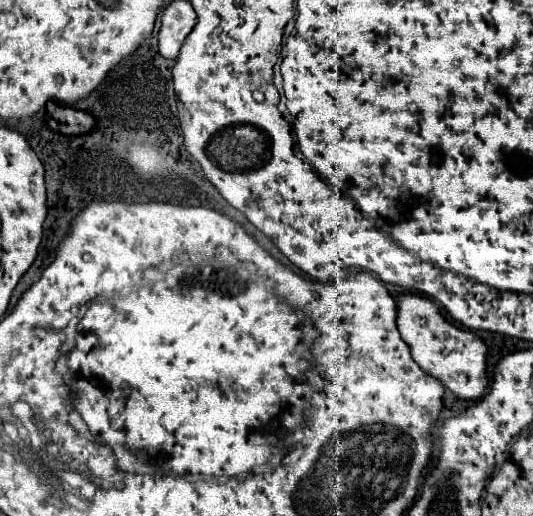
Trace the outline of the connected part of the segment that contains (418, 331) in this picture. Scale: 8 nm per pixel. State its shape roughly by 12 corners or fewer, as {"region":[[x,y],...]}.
{"region":[[402,295],[412,359],[460,399],[484,395],[486,345]]}

